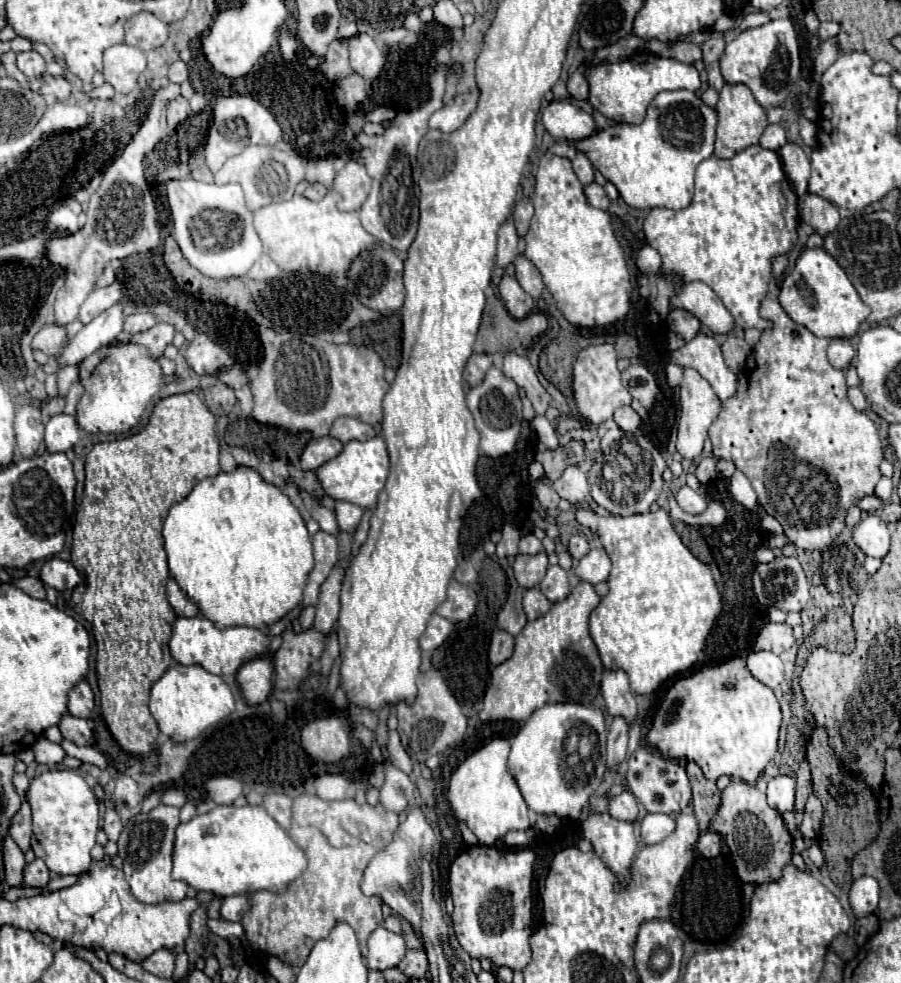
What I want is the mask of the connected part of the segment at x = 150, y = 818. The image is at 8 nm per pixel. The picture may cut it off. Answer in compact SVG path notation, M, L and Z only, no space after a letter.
M159 804L147 814L133 816L117 844L119 856L123 858L123 872L125 880L131 886L131 892L141 902L161 902L161 900L183 900L187 896L189 886L185 882L171 880L171 866L173 866L173 848L175 848L175 830L179 826L179 810L173 806Z

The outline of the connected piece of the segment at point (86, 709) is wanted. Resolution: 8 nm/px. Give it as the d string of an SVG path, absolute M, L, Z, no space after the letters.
M85 680L79 682L79 684L75 684L71 688L71 692L69 692L69 702L67 702L69 714L89 718L93 706L95 706L95 700L93 700L93 692L91 692L89 684Z

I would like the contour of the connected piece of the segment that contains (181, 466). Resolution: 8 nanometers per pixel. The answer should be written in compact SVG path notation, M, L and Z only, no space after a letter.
M193 392L173 394L159 400L141 432L113 442L99 442L85 458L85 490L77 512L82 515L76 515L71 562L87 584L79 584L73 590L71 606L93 626L93 636L97 640L95 670L101 692L101 716L121 750L139 758L143 762L143 772L147 774L153 774L159 768L159 726L147 710L149 690L173 662L169 638L177 618L165 590L169 566L161 528L173 504L181 502L199 480L217 476L219 472L215 416Z

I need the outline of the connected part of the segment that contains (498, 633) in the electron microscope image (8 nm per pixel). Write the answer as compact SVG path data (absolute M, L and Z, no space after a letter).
M495 630L489 644L489 662L493 666L503 664L505 660L511 658L511 652L513 652L513 636L503 630Z

